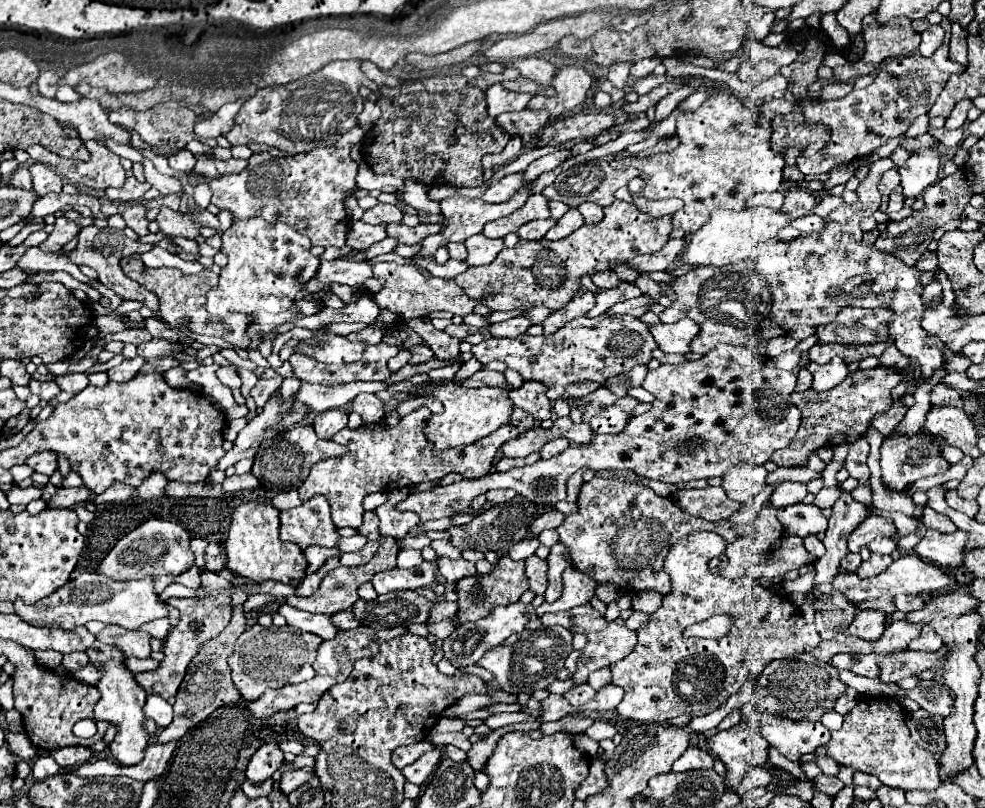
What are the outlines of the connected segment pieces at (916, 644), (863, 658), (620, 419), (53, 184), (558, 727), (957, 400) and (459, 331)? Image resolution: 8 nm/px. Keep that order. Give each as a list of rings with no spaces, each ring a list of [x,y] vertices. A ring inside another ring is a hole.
[[[921,623],[919,637],[909,643],[909,649],[915,651],[937,651],[939,647],[941,647],[941,639],[939,635],[935,635],[935,631],[931,631],[931,627],[927,627],[927,623]]]
[[[875,653],[837,654],[829,662],[837,669],[850,670],[863,677],[874,679],[879,677],[879,665],[875,657],[877,657]]]
[[[599,387],[581,399],[569,397],[567,403],[575,409],[583,407],[583,423],[595,433],[619,433],[633,419],[631,411],[639,401],[629,395],[617,397],[607,387]]]
[[[33,163],[33,165],[29,165],[29,173],[33,177],[33,189],[35,189],[37,195],[61,193],[63,181],[53,169],[49,169],[45,165],[39,165],[39,163]]]
[[[567,715],[567,717],[563,717],[559,721],[553,721],[553,723],[541,723],[539,731],[543,735],[553,735],[553,733],[571,733],[571,735],[577,735],[577,733],[585,733],[591,725],[593,725],[591,717],[573,717],[573,715]]]
[[[935,385],[933,391],[931,391],[931,405],[933,407],[943,407],[943,405],[953,405],[957,409],[963,409],[965,405],[965,395],[963,391],[959,389],[953,389],[953,387],[947,387],[947,385]]]
[[[461,323],[461,325],[449,325],[449,327],[445,329],[445,333],[453,335],[453,337],[457,337],[457,339],[463,339],[463,337],[467,337],[467,335],[471,335],[471,333],[475,333],[475,331],[477,331],[475,327],[465,325],[465,323]]]

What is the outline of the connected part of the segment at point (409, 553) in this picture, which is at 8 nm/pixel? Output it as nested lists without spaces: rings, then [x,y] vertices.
[[[403,549],[403,551],[399,551],[399,555],[397,555],[397,565],[399,565],[399,567],[415,567],[415,565],[419,565],[421,561],[423,561],[421,551],[415,551],[415,549]]]

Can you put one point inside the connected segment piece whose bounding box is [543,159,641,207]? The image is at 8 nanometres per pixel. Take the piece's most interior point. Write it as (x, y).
(597, 181)

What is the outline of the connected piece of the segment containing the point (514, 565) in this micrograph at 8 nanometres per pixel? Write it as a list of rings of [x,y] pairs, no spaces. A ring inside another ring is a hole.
[[[503,555],[497,561],[497,567],[493,573],[489,575],[473,575],[473,577],[463,577],[461,581],[457,581],[457,619],[453,621],[457,627],[467,623],[467,621],[477,621],[487,617],[495,607],[499,605],[511,605],[515,601],[519,601],[519,597],[529,589],[527,583],[527,575],[525,575],[525,561],[513,561],[509,555]]]

